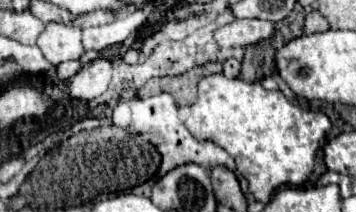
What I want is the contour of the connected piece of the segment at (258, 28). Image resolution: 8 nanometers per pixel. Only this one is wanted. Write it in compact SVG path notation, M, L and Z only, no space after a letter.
M236 19L234 23L218 29L214 33L216 41L222 47L246 47L256 45L260 41L272 39L276 33L276 23L272 21L260 21L260 19Z

